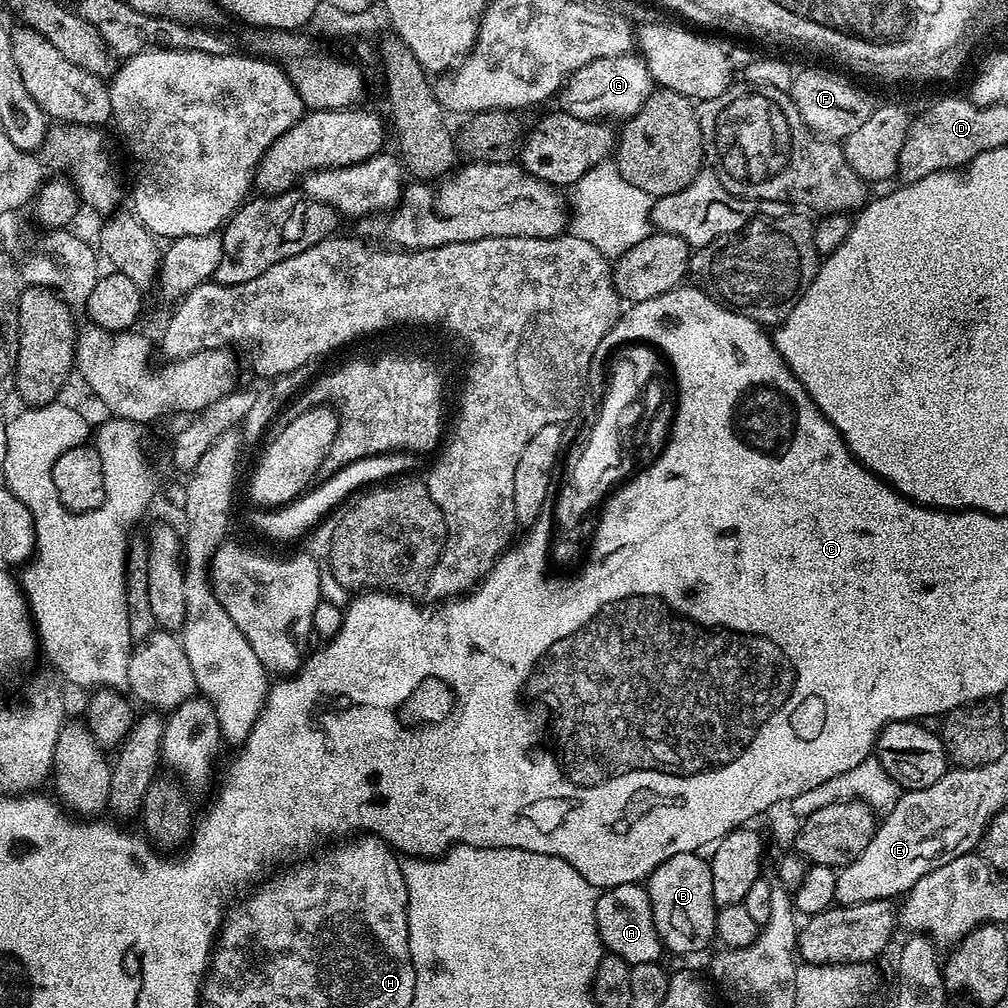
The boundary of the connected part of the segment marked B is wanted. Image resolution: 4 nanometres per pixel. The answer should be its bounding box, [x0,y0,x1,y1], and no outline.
[646,852,718,957]

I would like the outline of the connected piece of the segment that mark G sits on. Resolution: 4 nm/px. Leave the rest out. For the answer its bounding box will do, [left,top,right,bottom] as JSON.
[558,54,654,120]

